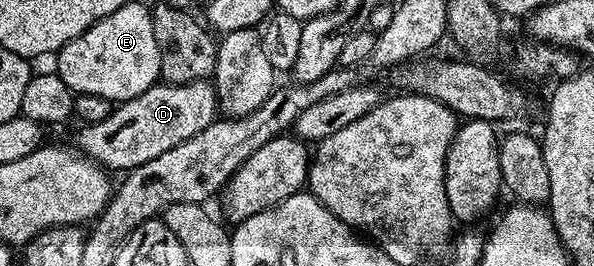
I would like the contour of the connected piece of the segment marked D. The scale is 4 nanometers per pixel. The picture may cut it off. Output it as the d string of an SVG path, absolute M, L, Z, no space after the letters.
M195 80L186 84L165 84L157 82L147 88L142 94L134 98L117 103L112 112L102 122L85 124L76 136L75 147L85 156L89 156L94 163L105 170L124 168L131 170L158 158L158 154L166 154L166 150L174 150L186 138L194 138L206 126L210 126L218 118L218 101L216 98L216 85L208 80Z

